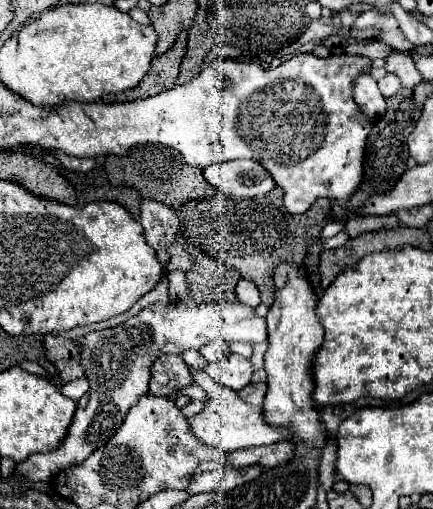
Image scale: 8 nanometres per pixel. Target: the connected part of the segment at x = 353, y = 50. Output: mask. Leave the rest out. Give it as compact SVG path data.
M375 41L367 45L349 44L346 48L348 55L365 56L370 59L384 59L384 54L382 55L382 53L384 53L383 51L390 53L390 45L387 46L382 41Z

